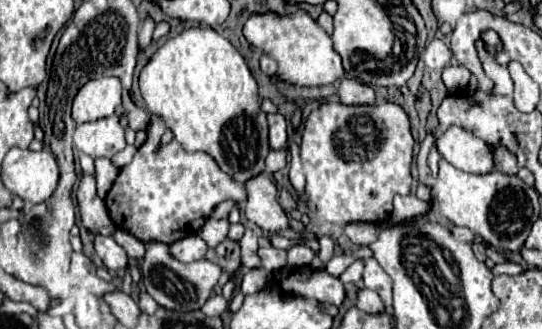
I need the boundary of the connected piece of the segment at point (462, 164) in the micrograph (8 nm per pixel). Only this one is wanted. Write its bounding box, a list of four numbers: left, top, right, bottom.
[437,127,495,175]

